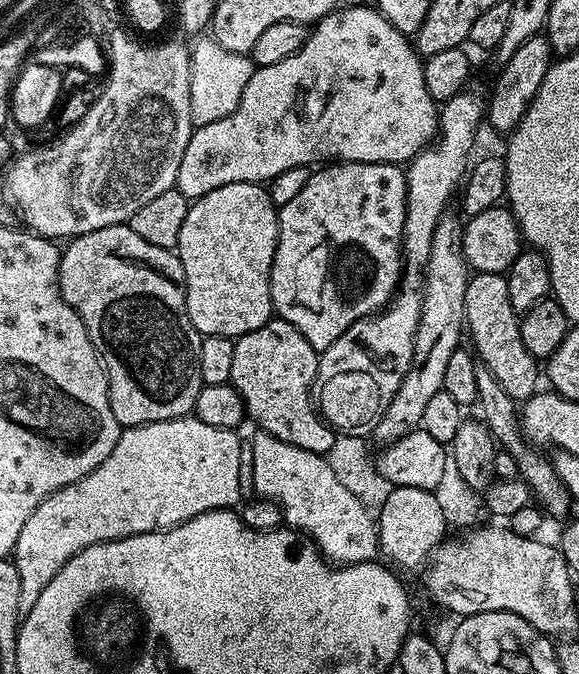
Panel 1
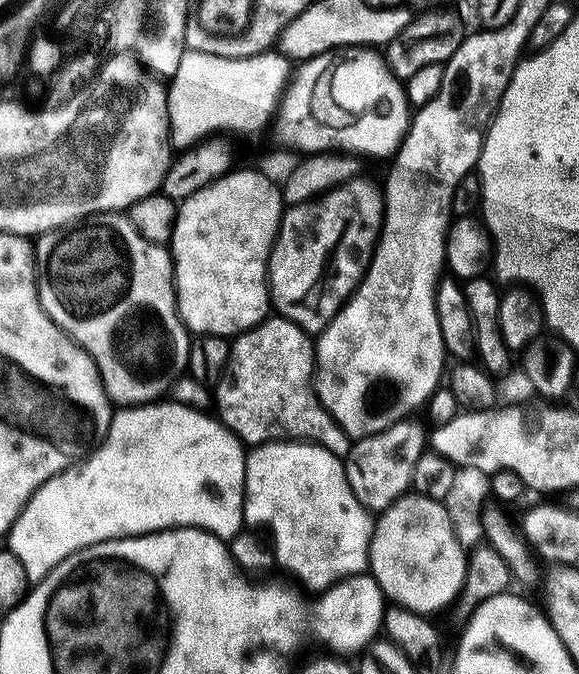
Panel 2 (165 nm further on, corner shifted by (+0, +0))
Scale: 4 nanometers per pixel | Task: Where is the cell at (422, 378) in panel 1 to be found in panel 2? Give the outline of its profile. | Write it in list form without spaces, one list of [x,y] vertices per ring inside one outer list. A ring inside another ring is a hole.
[[[405,418],[373,436],[361,436],[343,457],[350,489],[364,508],[379,514],[409,491],[414,466],[426,451],[426,428],[416,418]],[[424,428],[425,432],[424,432]]]

